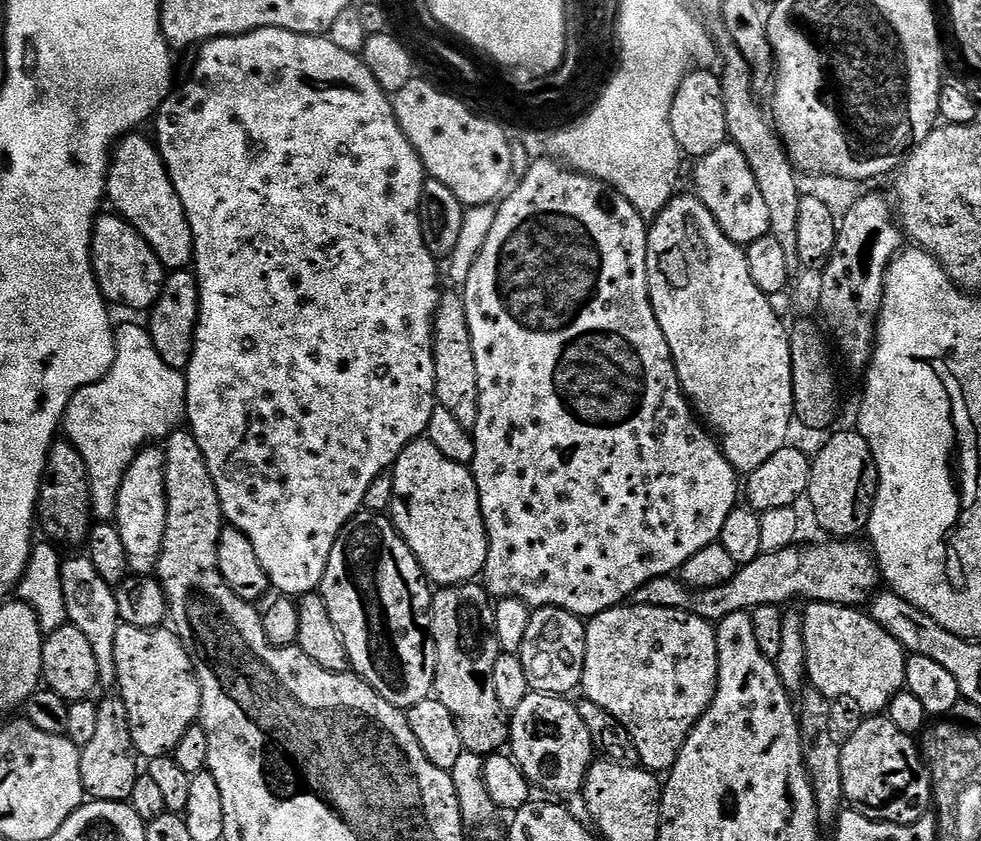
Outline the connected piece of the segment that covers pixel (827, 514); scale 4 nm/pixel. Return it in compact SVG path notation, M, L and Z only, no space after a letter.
M842 430L830 437L813 457L806 493L816 524L832 538L856 538L867 529L877 490L877 470L869 443L858 430Z

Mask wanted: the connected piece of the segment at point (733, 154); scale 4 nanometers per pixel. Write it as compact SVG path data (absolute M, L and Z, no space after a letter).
M726 142L718 146L710 154L697 159L696 188L694 194L714 214L718 226L728 235L735 244L747 246L758 238L769 235L770 215L765 199L758 190L757 179L746 160L745 154L739 146Z

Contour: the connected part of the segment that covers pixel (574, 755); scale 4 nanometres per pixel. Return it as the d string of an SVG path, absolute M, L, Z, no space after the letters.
M529 691L528 696L522 698L522 706L518 706L515 712L511 713L510 723L512 725L510 755L524 773L529 785L536 787L537 784L544 791L541 793L551 794L556 798L572 796L575 792L577 795L583 789L588 768L594 759L594 753L592 753L592 748L594 752L594 741L592 731L582 720L582 714L578 714L576 705L571 699L551 696L545 692Z

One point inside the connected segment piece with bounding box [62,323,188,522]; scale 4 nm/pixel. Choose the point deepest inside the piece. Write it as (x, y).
(109, 422)

